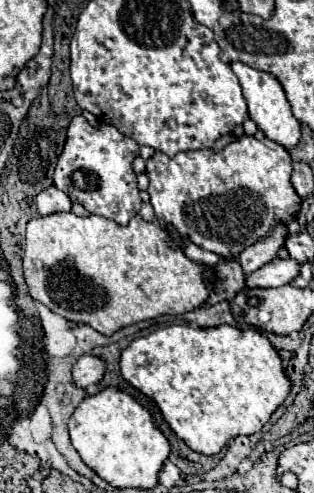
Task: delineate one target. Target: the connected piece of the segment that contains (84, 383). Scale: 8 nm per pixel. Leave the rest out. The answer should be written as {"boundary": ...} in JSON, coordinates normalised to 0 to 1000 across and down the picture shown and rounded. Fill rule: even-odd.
{"boundary":[[[261,720],[229,744],[229,761],[248,785],[280,785],[293,777],[312,777],[331,765],[331,732],[306,720]]]}

